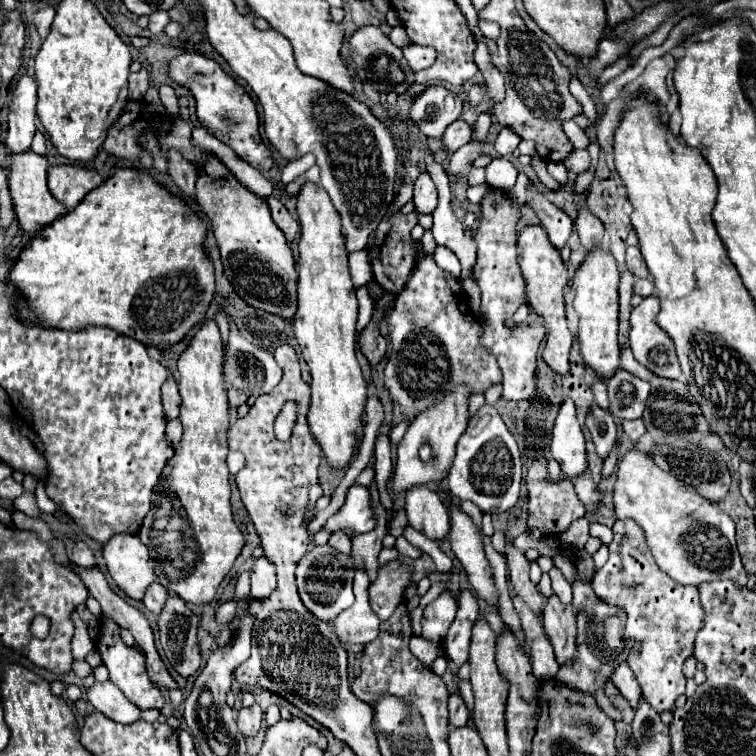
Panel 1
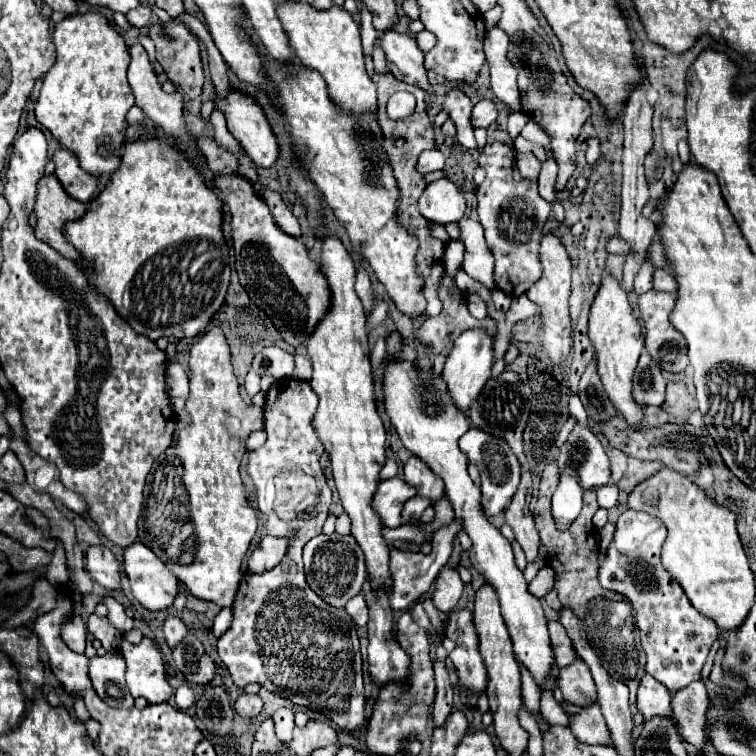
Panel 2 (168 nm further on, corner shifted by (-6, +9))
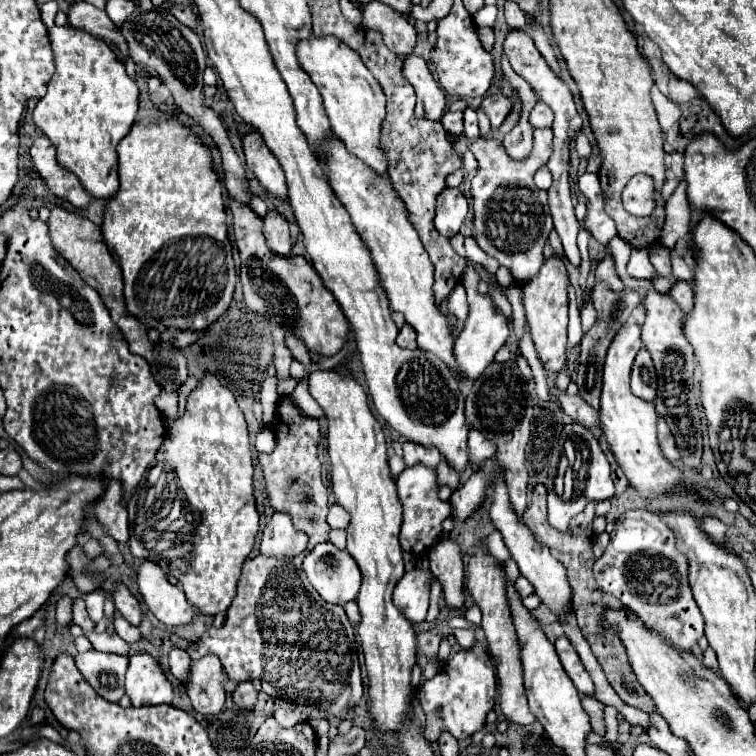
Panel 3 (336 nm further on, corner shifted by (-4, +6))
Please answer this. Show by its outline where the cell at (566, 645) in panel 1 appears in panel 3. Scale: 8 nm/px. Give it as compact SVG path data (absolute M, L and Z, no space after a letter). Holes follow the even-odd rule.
M581 696L581 704L583 704L583 710L589 714L591 718L591 728L593 732L597 734L603 734L605 732L605 726L603 726L603 704L593 698L593 696Z

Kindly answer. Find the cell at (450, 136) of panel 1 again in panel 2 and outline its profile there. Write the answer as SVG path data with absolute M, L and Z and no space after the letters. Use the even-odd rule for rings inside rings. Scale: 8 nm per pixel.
M483 99L473 107L473 127L489 127L497 119L497 107L491 99Z

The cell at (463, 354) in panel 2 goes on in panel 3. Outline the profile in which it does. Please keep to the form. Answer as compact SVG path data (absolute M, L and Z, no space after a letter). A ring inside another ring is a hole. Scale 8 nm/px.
M467 290L467 302L469 302L469 316L465 320L465 326L459 338L455 340L453 356L457 362L459 380L473 382L483 374L483 370L493 362L493 356L497 354L497 350L505 344L509 336L509 326L507 326L507 320L493 306L489 294L481 296L481 294L471 294L471 290Z

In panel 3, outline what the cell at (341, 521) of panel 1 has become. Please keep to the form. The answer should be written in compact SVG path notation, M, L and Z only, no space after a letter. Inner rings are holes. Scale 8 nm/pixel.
M425 466L405 468L395 478L395 486L397 486L399 502L403 506L403 524L401 524L401 532L399 532L401 548L413 552L415 556L425 556L429 552L429 548L441 538L441 534L443 534L441 522L449 516L451 506L449 506L449 502L439 500L435 470L431 470L431 468L425 468ZM429 492L431 492L431 498L429 498Z

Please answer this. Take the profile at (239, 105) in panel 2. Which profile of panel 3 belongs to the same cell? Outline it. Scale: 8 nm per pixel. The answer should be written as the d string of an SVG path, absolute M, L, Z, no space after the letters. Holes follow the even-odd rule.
M245 134L241 138L243 154L247 168L257 176L257 180L277 198L287 200L287 186L283 170L275 158L275 154L267 148L261 134Z

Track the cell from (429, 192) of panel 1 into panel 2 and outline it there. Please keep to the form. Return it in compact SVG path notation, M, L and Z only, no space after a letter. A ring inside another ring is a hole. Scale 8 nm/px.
M449 179L429 183L419 199L419 209L423 211L423 215L439 225L461 221L465 207L467 205L463 193Z

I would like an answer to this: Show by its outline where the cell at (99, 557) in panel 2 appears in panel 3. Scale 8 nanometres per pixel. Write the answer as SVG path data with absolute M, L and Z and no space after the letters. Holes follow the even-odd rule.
M115 584L111 590L115 608L123 614L123 618L127 618L133 626L139 626L141 622L141 608L139 608L139 600L129 592L129 588L125 584Z

